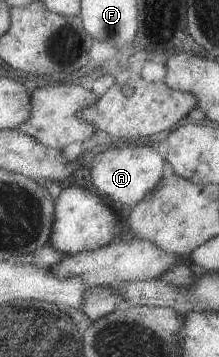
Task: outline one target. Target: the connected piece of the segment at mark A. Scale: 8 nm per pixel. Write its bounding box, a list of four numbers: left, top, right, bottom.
[92,145,169,207]

